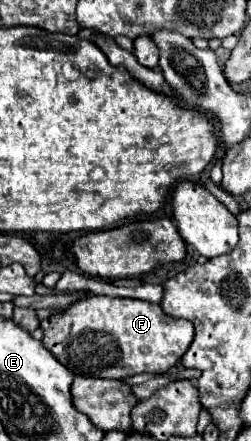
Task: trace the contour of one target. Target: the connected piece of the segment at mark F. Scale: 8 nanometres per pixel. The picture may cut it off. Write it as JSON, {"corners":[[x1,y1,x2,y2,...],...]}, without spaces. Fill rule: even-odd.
{"corners":[[90,295,76,301,62,313,54,313,50,319,44,319,40,327,44,329,44,347,50,349,64,367,68,367,74,375,100,379,128,379,140,373,164,373,180,361,194,339,194,325,186,319,168,317,158,303,102,295]]}

